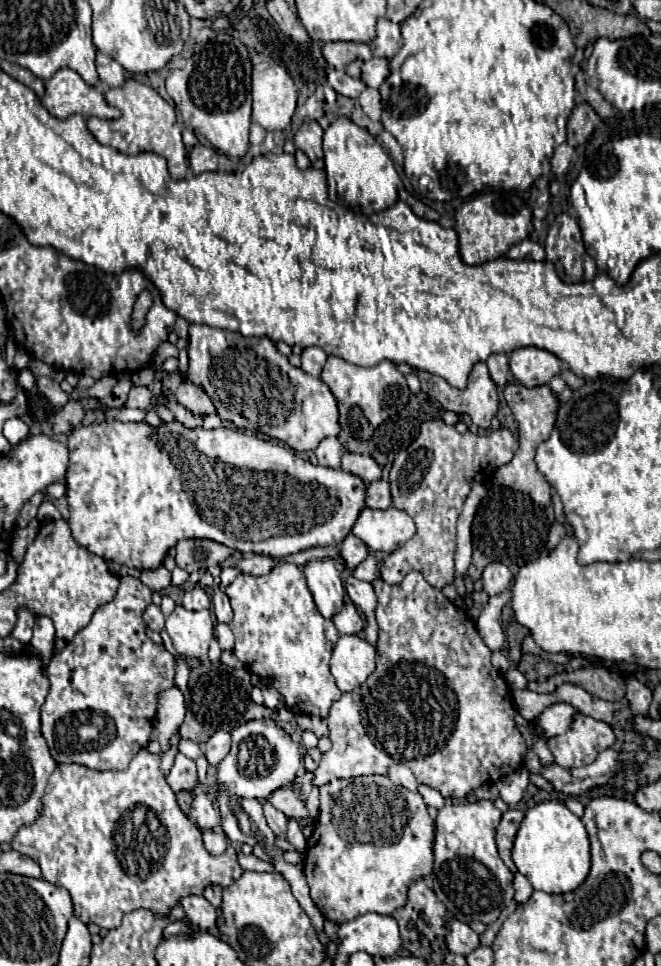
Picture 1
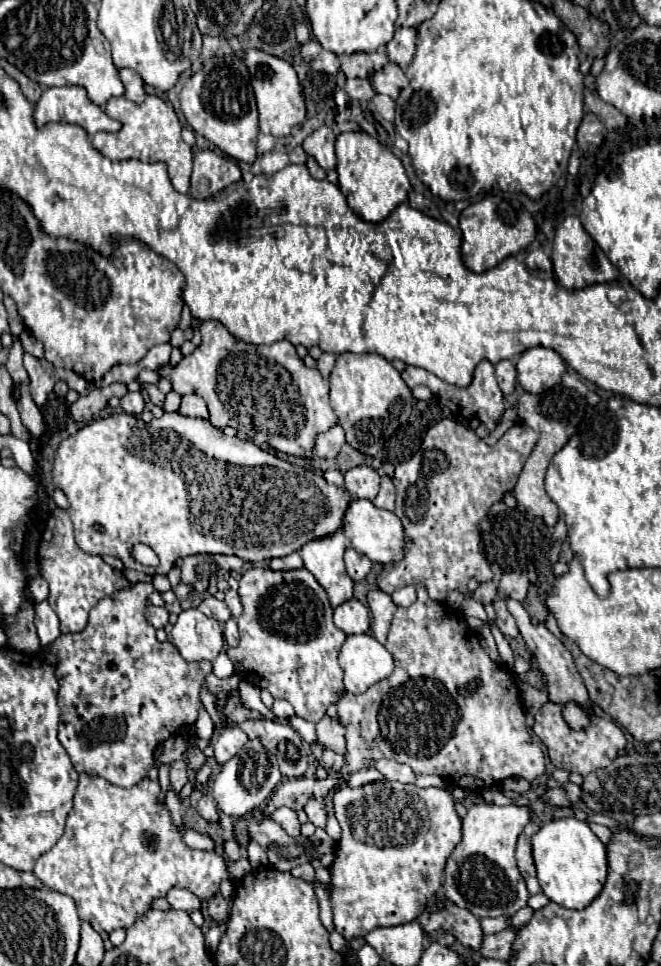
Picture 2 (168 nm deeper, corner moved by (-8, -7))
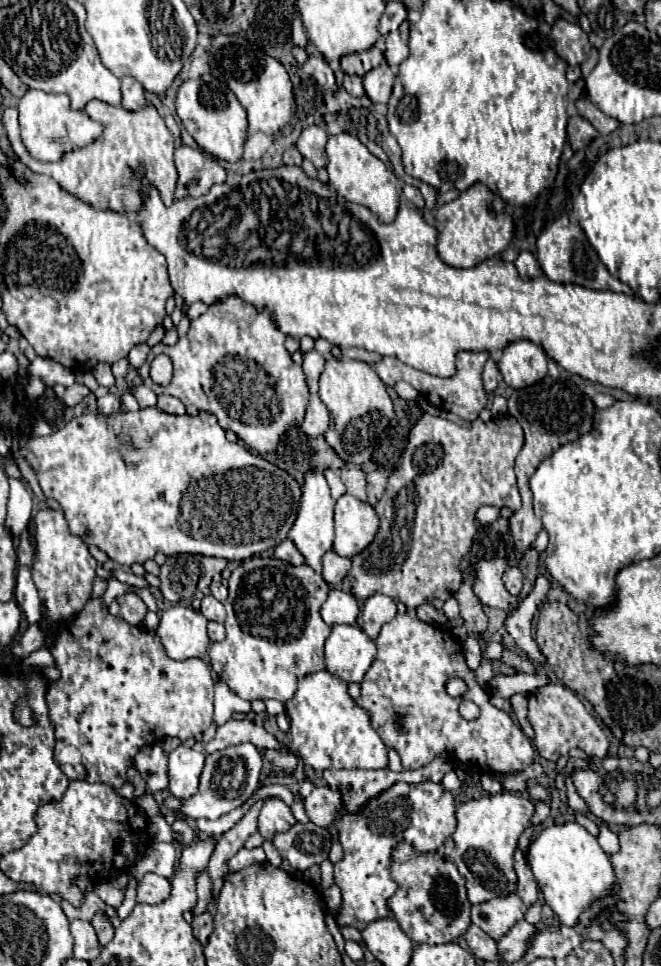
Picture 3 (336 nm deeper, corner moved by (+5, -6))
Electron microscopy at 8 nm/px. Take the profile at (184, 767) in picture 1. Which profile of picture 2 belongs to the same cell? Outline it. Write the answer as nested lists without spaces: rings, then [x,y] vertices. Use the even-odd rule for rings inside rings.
[[[173,761],[170,765],[170,784],[175,791],[181,791],[181,787],[187,783],[187,763],[185,761]]]

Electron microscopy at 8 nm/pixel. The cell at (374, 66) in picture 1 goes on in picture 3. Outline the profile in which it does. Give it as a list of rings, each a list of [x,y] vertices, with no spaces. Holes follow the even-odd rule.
[[[380,64],[378,68],[370,70],[366,76],[364,76],[364,90],[366,90],[366,96],[376,104],[388,104],[390,100],[390,94],[392,94],[392,84],[394,84],[394,74],[390,72],[388,64]]]

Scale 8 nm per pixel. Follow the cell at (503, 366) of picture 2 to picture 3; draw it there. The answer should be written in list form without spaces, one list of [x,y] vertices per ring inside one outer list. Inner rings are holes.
[[[488,358],[488,362],[484,364],[484,372],[482,372],[482,384],[486,392],[494,392],[500,380],[500,370],[496,366],[496,362],[492,358]]]

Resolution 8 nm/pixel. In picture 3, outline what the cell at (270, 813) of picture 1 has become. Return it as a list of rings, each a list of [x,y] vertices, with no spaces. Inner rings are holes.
[[[270,796],[264,800],[264,806],[260,810],[258,818],[258,832],[272,840],[272,834],[290,830],[296,824],[296,818],[288,804],[284,804],[278,796]]]

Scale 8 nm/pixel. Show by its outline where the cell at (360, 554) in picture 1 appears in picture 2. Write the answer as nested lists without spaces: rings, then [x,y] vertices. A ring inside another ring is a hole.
[[[347,549],[345,551],[345,567],[347,567],[347,573],[349,573],[349,577],[353,579],[353,581],[361,581],[361,579],[365,579],[365,575],[371,571],[371,559],[369,557],[365,557],[365,555],[361,555],[361,553],[357,553],[355,549]]]

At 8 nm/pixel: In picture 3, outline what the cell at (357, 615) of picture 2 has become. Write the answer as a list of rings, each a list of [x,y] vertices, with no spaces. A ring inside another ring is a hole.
[[[330,590],[326,602],[322,604],[322,618],[328,626],[334,624],[356,624],[358,618],[356,598],[344,590]]]

